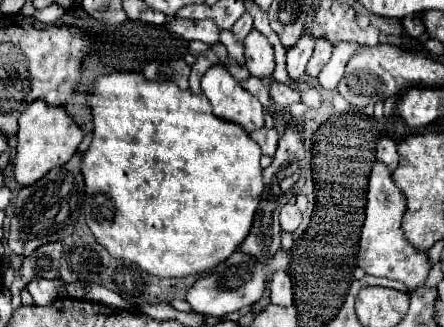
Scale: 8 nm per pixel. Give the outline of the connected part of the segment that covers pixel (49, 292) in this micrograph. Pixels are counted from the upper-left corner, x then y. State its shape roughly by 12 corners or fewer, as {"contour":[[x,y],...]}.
{"contour":[[33,280],[27,290],[37,306],[47,306],[65,286],[61,280]]}

